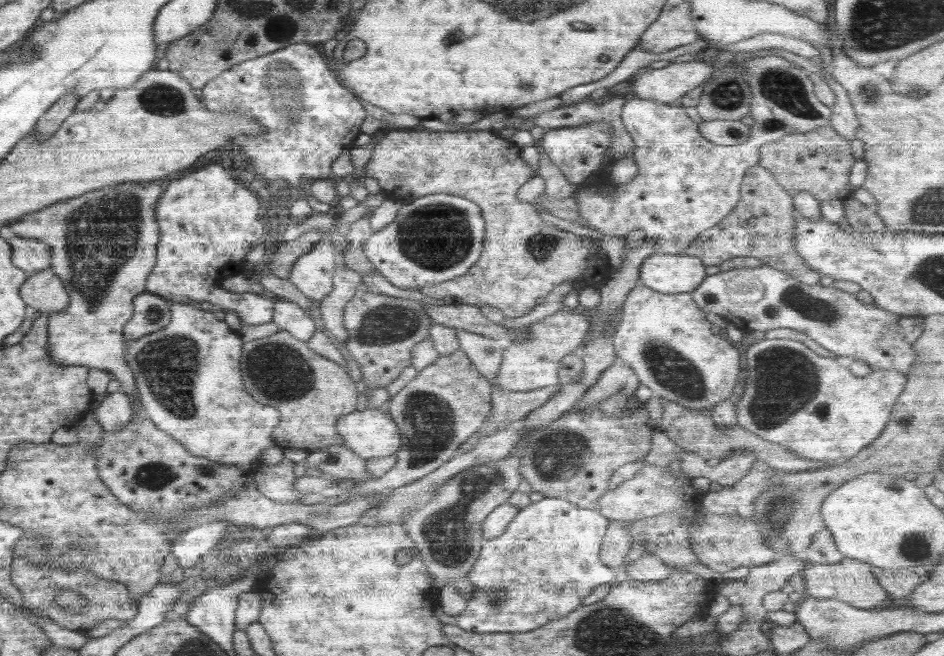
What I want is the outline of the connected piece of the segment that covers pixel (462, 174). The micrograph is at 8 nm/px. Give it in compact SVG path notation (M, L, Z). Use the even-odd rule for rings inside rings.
M422 129L399 130L382 133L374 147L371 159L365 165L367 176L375 178L382 190L394 194L394 200L422 198L435 193L447 193L471 200L481 208L486 232L479 260L463 276L422 288L408 288L435 299L450 296L464 304L499 308L505 318L518 318L536 306L537 298L544 298L560 284L573 282L576 286L591 286L590 276L604 264L596 255L594 247L589 247L587 238L564 232L544 222L531 203L518 199L516 191L538 175L536 170L520 158L521 147L491 131L439 132Z

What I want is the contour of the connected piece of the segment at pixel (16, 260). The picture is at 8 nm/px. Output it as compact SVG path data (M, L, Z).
M13 237L8 242L13 249L13 263L26 273L38 273L52 265L53 249L48 243L21 237Z

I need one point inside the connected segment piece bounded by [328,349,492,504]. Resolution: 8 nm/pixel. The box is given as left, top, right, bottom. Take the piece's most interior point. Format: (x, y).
(446, 402)

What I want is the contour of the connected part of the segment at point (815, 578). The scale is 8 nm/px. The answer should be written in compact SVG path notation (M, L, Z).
M846 558L834 564L810 564L800 572L807 596L819 599L836 599L854 608L870 609L889 597L886 589L878 584L867 562Z

